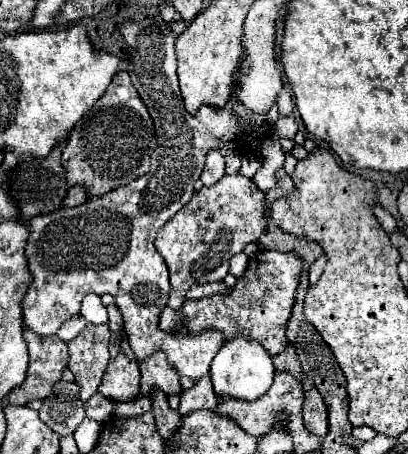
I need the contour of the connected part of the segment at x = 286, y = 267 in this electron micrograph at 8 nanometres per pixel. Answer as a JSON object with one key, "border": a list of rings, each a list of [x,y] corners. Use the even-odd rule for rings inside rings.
{"border":[[[258,250],[250,256],[246,272],[236,280],[236,286],[228,294],[214,294],[198,300],[186,300],[182,312],[170,310],[168,306],[160,312],[160,330],[172,330],[176,324],[184,322],[186,334],[202,332],[204,328],[218,328],[232,338],[232,334],[246,334],[258,340],[270,356],[276,356],[286,348],[286,322],[296,298],[298,274],[302,270],[302,260],[296,254],[282,254],[270,250]]]}

